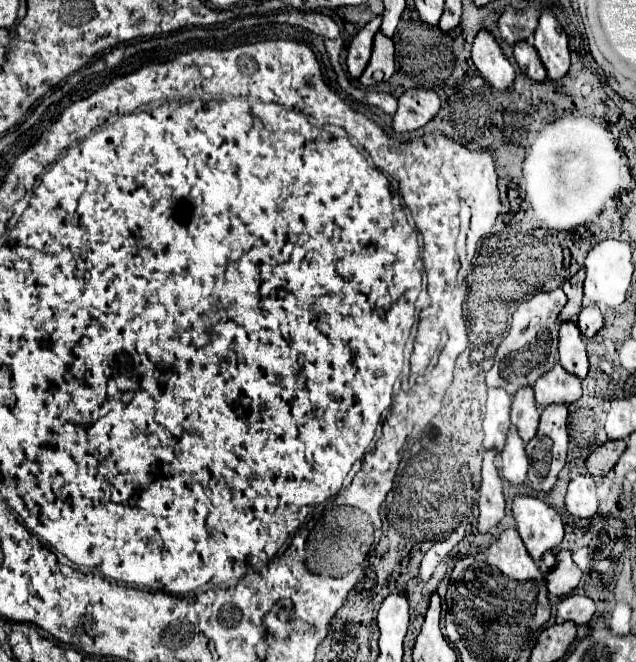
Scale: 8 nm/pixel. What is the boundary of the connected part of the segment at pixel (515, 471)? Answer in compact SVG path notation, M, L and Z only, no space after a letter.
M510 428L506 448L500 456L500 472L502 478L508 480L514 486L522 486L526 482L526 470L528 470L528 458L524 456L524 442L520 436L516 436L516 428Z

